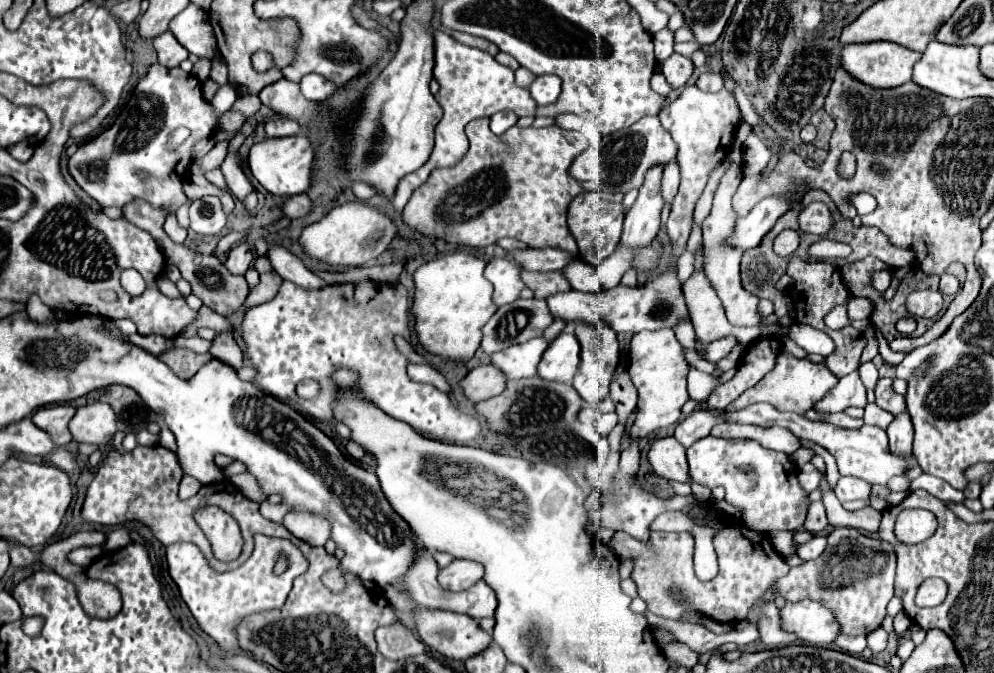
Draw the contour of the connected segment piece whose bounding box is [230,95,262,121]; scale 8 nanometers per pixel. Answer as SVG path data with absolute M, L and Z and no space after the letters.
M246 95L246 97L238 97L230 111L238 111L238 113L242 113L242 115L246 117L246 121L248 121L248 119L252 119L252 117L256 115L256 111L260 109L260 105L262 105L262 103L260 103L258 97L254 97L254 95Z

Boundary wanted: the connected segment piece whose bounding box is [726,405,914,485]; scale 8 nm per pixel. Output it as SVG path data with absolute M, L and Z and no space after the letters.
M750 405L748 409L742 409L742 413L726 413L730 423L752 423L760 427L786 427L790 429L798 439L812 441L820 447L824 447L828 453L836 457L838 471L840 475L852 475L868 481L870 485L886 485L890 477L894 475L906 475L914 465L912 465L912 455L910 457L898 457L888 449L888 437L886 431L880 427L864 425L860 429L842 429L826 421L810 421L808 417L802 417L798 413L782 413L778 409L772 409L772 405Z

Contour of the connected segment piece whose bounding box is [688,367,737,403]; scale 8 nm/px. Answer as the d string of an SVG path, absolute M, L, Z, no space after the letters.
M690 367L690 371L688 371L688 393L690 393L690 399L694 399L698 403L704 403L710 393L716 388L716 385L730 380L736 373L736 369L737 367L732 368L721 377L712 379L708 373L702 373L702 371Z

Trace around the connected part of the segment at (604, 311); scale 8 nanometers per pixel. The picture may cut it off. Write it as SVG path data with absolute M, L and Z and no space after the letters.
M666 269L660 275L656 275L650 283L644 287L614 287L604 291L602 295L594 293L580 293L580 291L566 291L556 293L546 299L550 313L554 319L562 319L568 325L574 325L578 321L586 325L610 325L616 333L620 331L644 331L644 329L662 329L662 327L674 327L682 317L688 315L682 287L678 281L678 275L674 269Z

